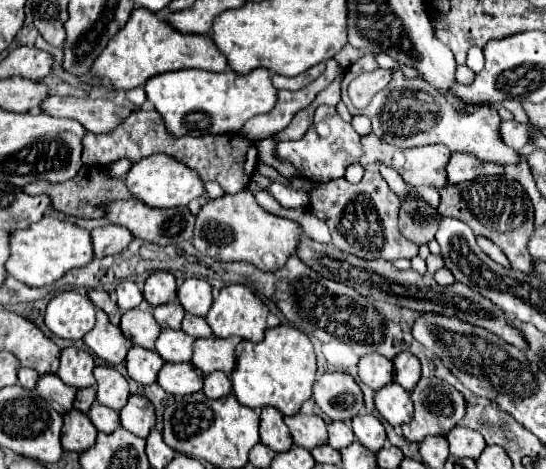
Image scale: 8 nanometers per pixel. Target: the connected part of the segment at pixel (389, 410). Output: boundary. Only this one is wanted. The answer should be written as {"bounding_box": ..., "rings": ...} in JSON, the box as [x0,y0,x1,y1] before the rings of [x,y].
{"bounding_box":[375,383,413,427],"rings":[[[389,383],[387,387],[383,387],[383,389],[379,389],[375,393],[375,409],[393,427],[409,423],[411,415],[413,415],[411,397],[397,383]]]}

